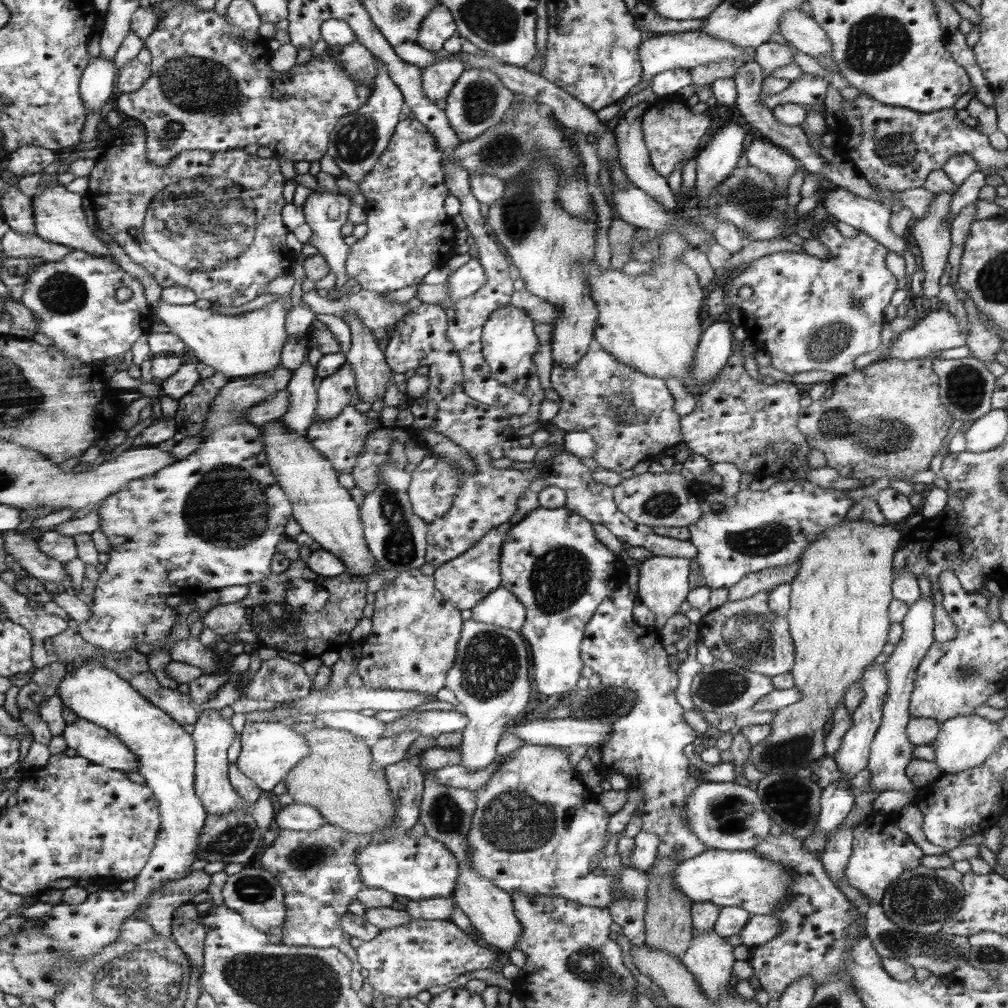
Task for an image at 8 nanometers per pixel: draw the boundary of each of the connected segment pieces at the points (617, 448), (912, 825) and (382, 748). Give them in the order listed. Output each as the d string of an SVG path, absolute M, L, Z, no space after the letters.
M591 348L574 368L563 368L554 364L550 370L550 386L560 396L560 407L550 424L566 432L588 433L594 437L597 447L593 458L606 470L621 473L633 469L638 462L664 453L666 448L676 446L685 440L682 431L682 418L674 412L674 398L665 380L646 376L635 368L616 360L610 352L601 348Z
M910 804L901 808L898 812L898 826L912 839L912 842L924 851L925 855L944 855L948 848L936 846L928 842L925 832L922 828L922 811L915 805Z
M406 730L406 732L394 734L390 738L378 738L370 746L373 759L384 769L390 764L401 762L406 758L410 745L419 735L416 730Z

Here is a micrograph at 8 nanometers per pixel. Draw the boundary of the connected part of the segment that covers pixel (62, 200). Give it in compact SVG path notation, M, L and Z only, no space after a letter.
M39 182L37 192L31 198L35 232L46 242L64 244L74 250L83 250L92 256L111 256L107 242L102 241L91 224L88 224L83 209L84 197L80 193L72 193L58 182L54 184Z

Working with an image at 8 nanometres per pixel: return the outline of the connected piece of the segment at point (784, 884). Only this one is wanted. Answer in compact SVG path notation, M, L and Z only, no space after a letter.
M708 849L698 856L681 861L673 870L675 885L690 902L712 902L718 907L744 908L752 915L770 915L789 896L793 884L791 872L780 863L751 850Z

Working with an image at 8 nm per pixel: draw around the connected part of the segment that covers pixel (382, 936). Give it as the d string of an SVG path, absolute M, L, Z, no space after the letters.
M414 920L404 926L385 928L380 931L370 942L363 942L358 948L357 960L368 974L368 984L385 996L396 998L414 998L420 992L428 990L431 986L448 987L450 982L456 980L460 974L480 968L490 968L497 959L497 953L480 946L472 939L472 935L461 930L451 920Z

